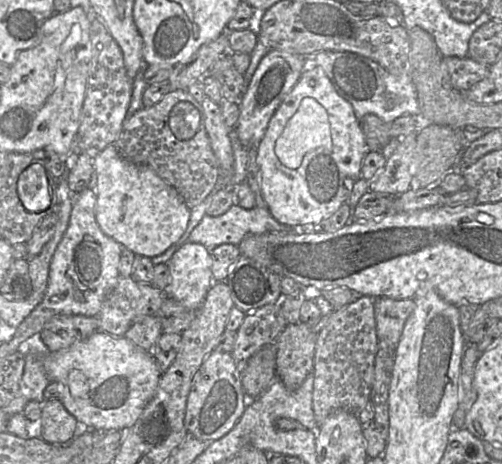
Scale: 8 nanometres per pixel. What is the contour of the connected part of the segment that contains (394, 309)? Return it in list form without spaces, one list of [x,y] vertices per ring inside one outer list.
[[[377,298],[375,300],[375,315],[379,340],[384,340],[395,349],[401,338],[404,325],[415,306],[414,299]]]

